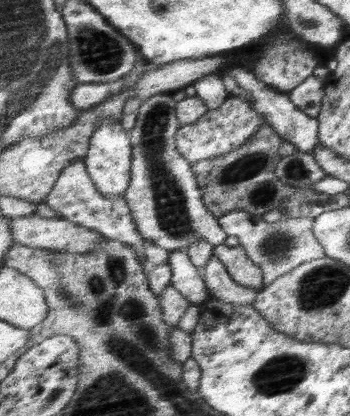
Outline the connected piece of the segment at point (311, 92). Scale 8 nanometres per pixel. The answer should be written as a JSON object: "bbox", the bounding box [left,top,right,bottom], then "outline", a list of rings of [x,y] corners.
{"bbox":[287,75,325,118],"outline":[[[314,75],[303,81],[287,95],[290,101],[308,117],[316,118],[320,113],[325,96],[325,82]]]}

